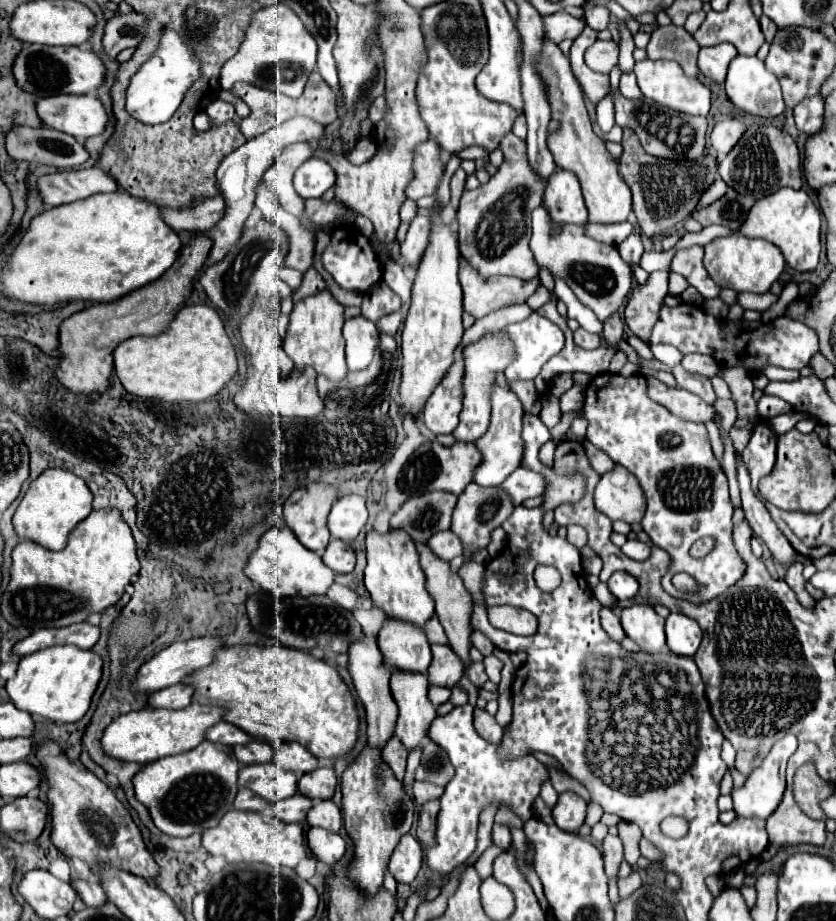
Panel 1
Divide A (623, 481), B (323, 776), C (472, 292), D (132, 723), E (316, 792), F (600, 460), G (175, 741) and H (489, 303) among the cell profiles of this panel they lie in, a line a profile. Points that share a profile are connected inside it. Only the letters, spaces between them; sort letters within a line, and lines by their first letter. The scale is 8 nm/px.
A
B E
C H
D G
F

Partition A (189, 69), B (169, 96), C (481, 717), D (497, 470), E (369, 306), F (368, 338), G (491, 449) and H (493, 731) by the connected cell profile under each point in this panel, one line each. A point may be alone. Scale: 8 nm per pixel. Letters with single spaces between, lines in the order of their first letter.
A B
C H
D G
E
F

